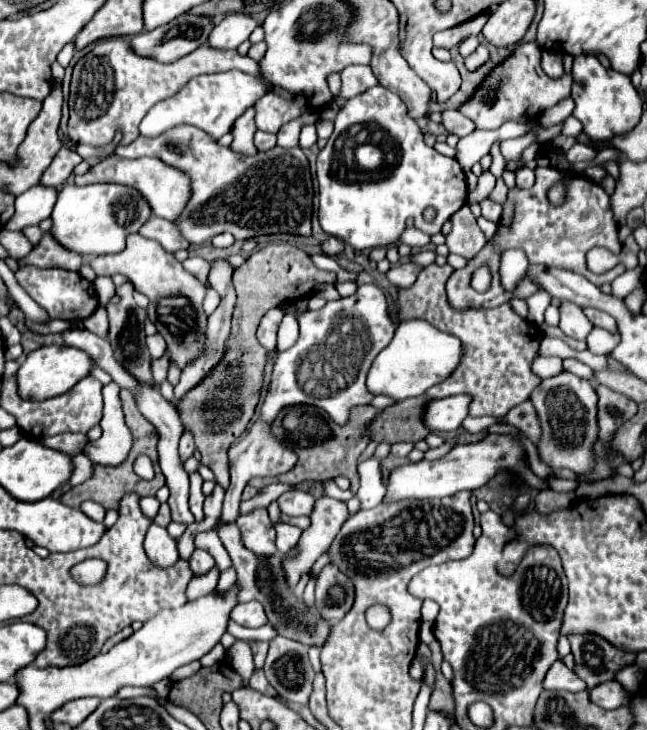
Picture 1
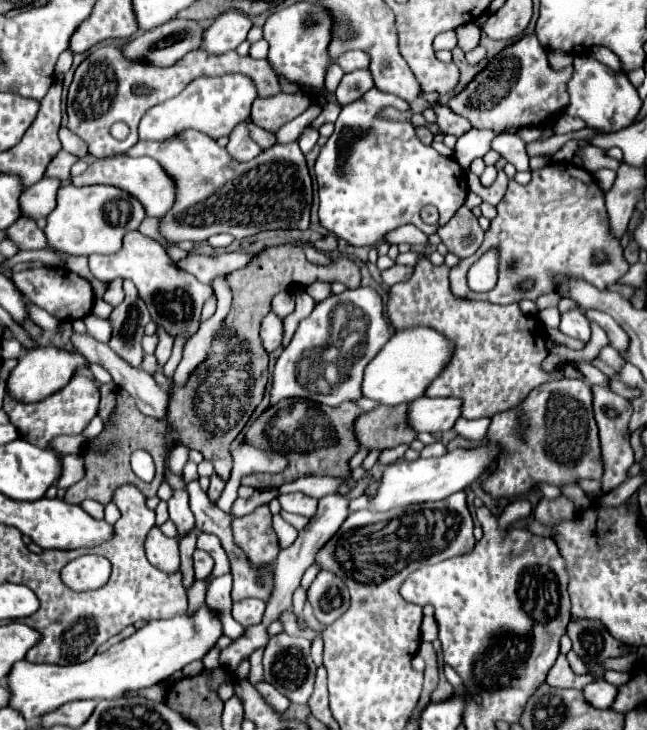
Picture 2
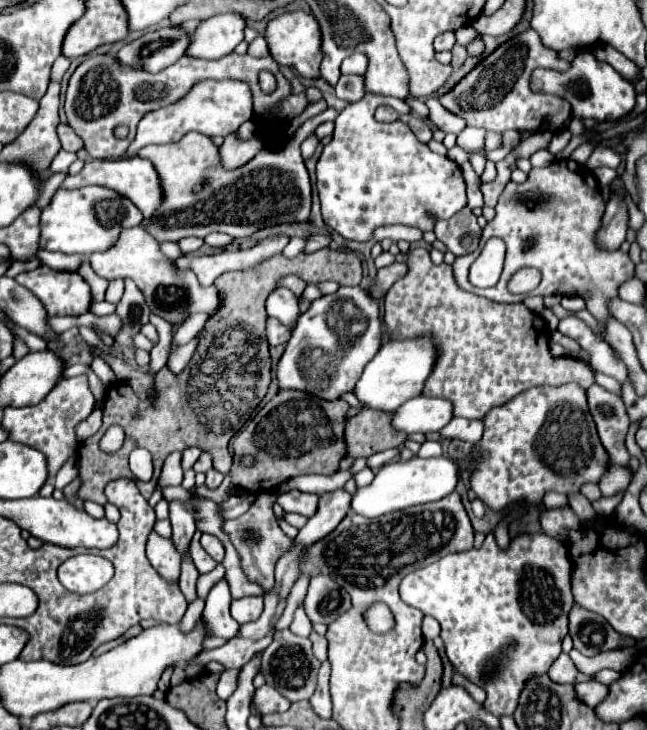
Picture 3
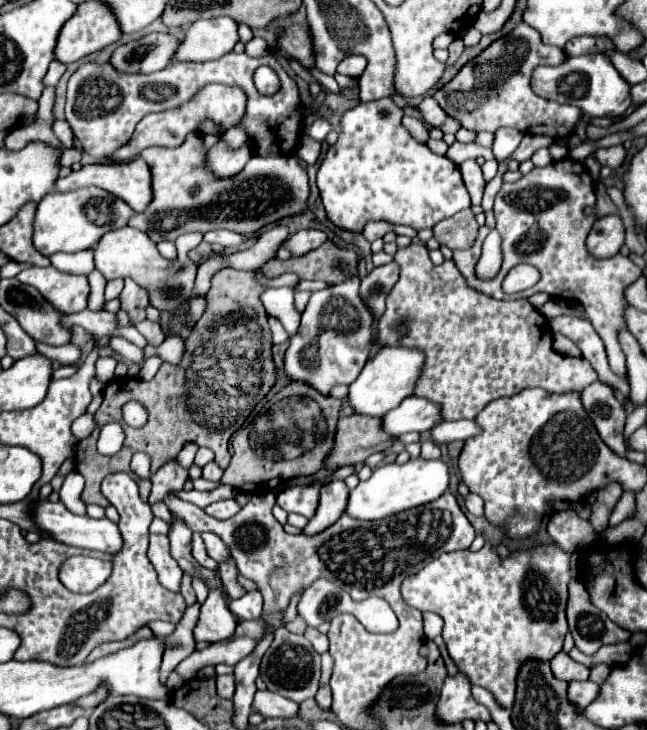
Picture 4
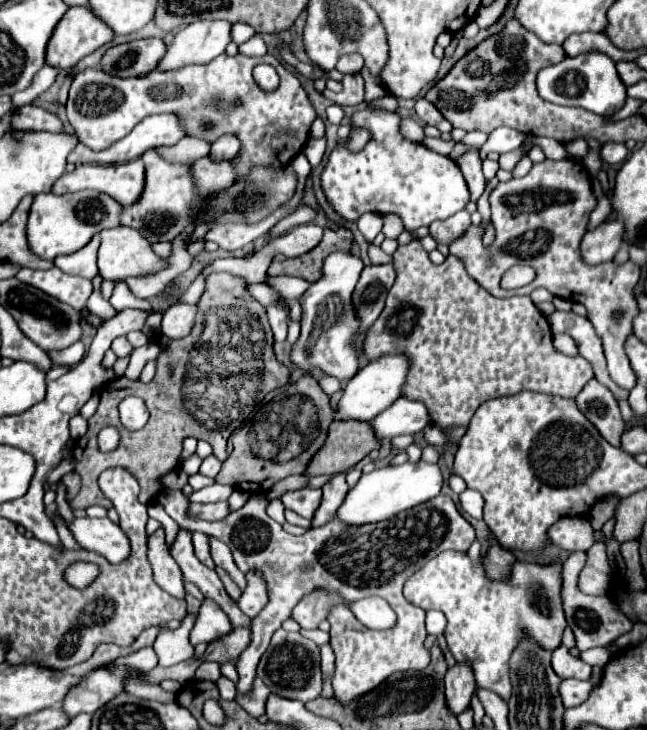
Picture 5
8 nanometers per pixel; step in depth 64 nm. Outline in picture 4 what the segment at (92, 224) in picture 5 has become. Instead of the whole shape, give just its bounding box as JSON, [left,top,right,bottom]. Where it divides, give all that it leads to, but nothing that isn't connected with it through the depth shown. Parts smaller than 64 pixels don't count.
[34,188,134,256]

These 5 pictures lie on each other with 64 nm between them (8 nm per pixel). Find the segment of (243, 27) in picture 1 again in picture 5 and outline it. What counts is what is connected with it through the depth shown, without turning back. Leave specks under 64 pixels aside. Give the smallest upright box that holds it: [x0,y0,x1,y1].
[158,22,230,72]

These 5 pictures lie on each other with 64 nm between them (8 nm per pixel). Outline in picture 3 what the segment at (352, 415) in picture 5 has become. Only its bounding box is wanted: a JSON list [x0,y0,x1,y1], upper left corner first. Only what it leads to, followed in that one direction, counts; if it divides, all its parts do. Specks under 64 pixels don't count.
[354,336,434,412]

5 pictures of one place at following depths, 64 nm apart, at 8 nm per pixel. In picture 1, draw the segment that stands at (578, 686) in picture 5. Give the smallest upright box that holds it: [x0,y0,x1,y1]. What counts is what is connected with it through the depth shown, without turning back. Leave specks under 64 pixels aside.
[590,680,630,710]

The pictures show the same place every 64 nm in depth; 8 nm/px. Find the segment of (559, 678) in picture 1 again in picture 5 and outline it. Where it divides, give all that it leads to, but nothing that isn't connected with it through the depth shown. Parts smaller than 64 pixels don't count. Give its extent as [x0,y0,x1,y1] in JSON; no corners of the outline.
[552,644,592,680]

